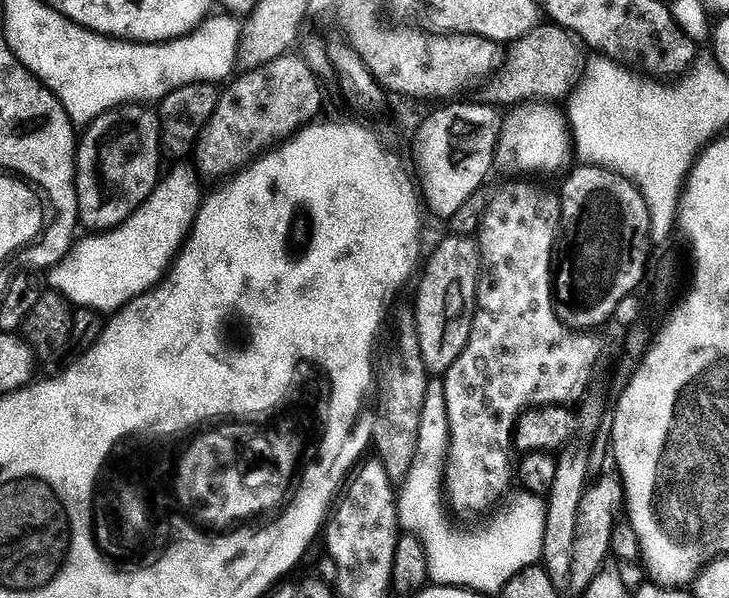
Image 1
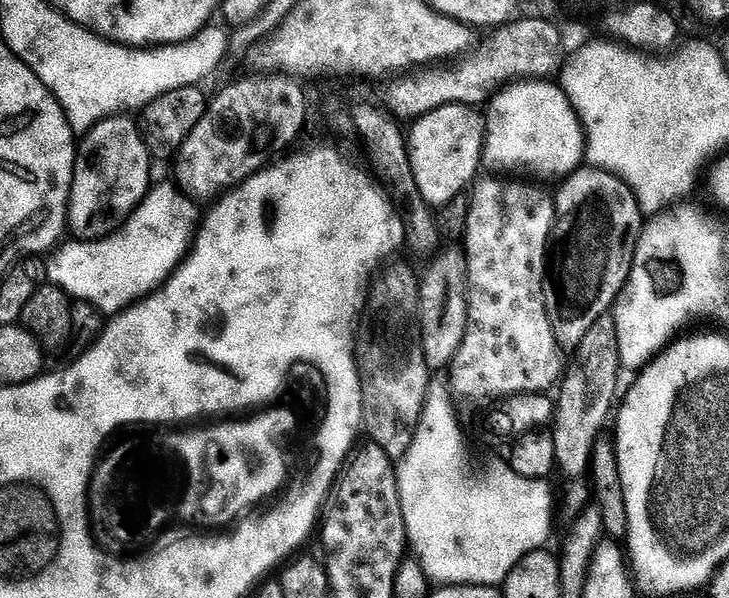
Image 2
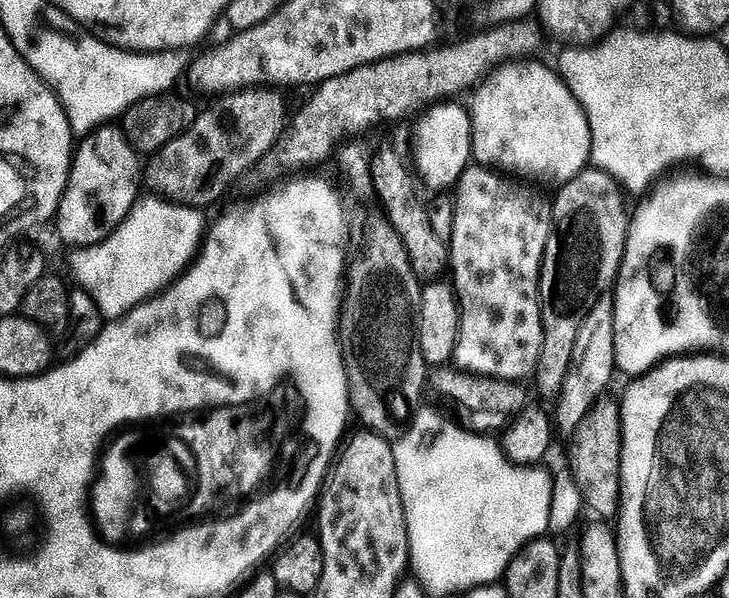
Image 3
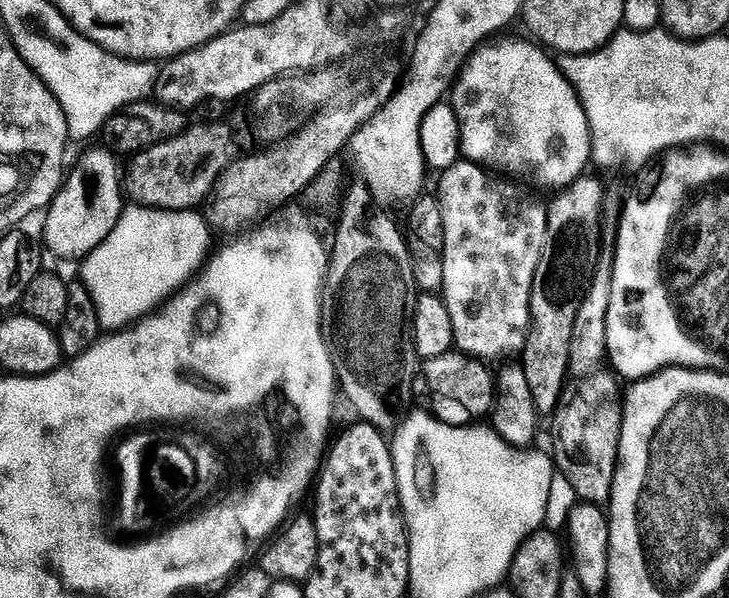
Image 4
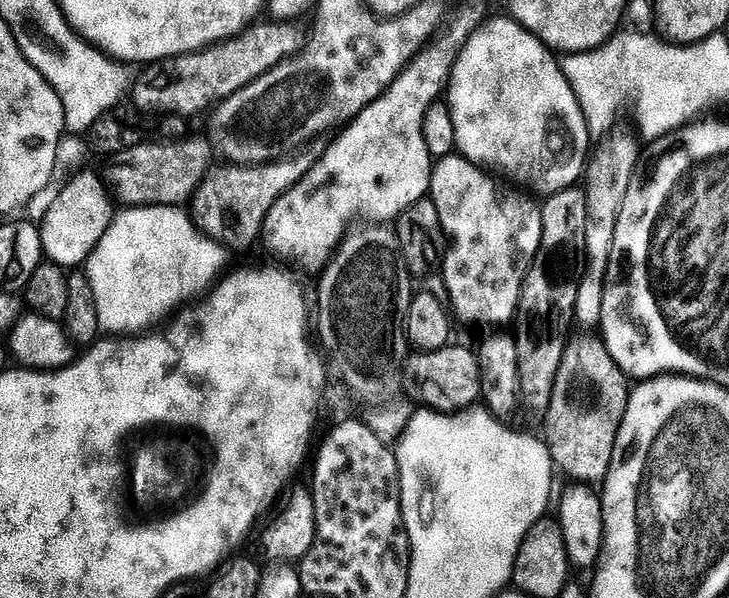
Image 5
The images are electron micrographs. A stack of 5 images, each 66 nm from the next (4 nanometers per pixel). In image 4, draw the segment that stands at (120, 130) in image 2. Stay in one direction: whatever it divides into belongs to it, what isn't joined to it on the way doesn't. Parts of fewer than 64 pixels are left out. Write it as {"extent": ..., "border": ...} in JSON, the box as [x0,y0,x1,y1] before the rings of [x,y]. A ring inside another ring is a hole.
{"extent":[43,148,126,260],"border":[[[104,148],[90,149],[73,168],[71,165],[60,186],[60,193],[52,199],[46,209],[46,215],[43,217],[44,240],[48,243],[49,250],[56,256],[65,256],[68,260],[74,259],[75,256],[87,257],[88,253],[94,251],[114,230],[126,207],[124,196],[126,200],[126,188],[122,183],[122,164],[120,168],[115,154],[107,152]]]}

